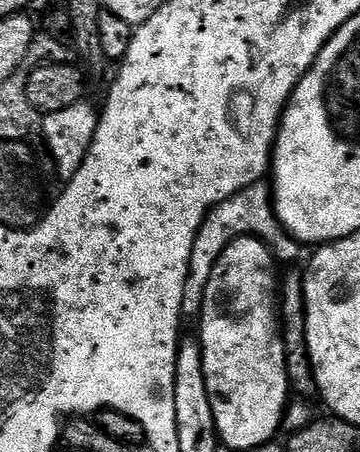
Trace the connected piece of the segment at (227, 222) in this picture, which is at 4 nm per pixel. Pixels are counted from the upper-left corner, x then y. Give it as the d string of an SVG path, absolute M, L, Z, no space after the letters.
M266 181L255 182L248 188L238 190L227 200L215 203L203 218L198 230L197 240L193 244L193 256L190 258L190 272L187 274L185 291L182 297L182 312L186 319L194 319L202 313L205 288L217 259L232 240L254 236L262 239L272 249L278 263L293 262L301 254L302 245L283 229L275 214L273 192Z

